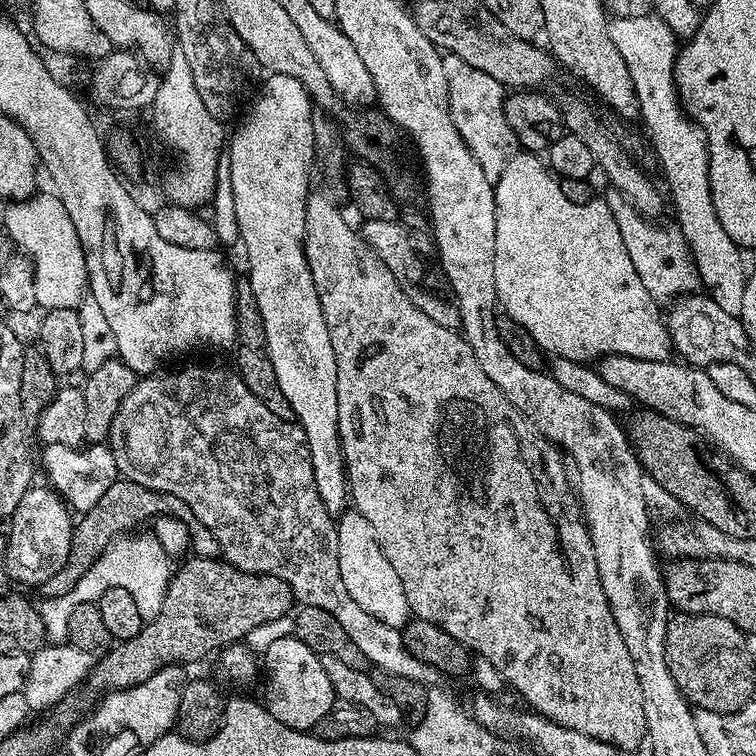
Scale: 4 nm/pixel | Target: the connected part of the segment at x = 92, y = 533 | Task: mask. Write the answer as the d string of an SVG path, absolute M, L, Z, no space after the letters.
M118 478L114 482L114 486L110 486L110 490L106 490L106 494L102 494L98 503L89 512L85 512L79 517L72 533L72 549L69 552L66 566L62 566L62 570L58 570L58 574L54 574L54 578L48 580L47 595L62 596L66 594L98 562L98 558L110 547L113 540L121 534L128 534L139 529L136 528L139 524L146 523L148 519L149 523L157 516L176 516L188 526L190 548L195 555L205 556L211 560L220 556L218 538L214 538L214 534L210 534L210 530L206 530L206 526L202 526L202 522L196 520L190 506L186 506L186 502L182 502L182 498L174 498L174 494L169 492L155 492L146 486L138 486L138 482Z

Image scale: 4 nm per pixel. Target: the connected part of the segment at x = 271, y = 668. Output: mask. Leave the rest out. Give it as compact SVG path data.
M296 635L277 638L262 653L262 680L264 676L264 696L262 703L278 722L291 728L301 730L315 729L317 722L322 719L332 705L337 703L338 697L334 686L330 686L330 677L320 661L320 655L306 642L302 642Z

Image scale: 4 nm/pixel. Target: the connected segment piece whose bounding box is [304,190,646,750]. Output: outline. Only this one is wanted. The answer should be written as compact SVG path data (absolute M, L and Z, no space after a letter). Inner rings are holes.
M313 191L309 195L308 205L306 206L304 253L310 266L310 274L314 278L318 302L322 302L322 314L326 318L326 330L330 330L330 346L334 346L334 358L338 366L338 430L340 431L340 445L344 451L344 466L348 477L350 504L355 511L362 514L362 518L366 518L366 522L370 522L370 527L374 530L374 538L378 538L378 546L382 546L382 554L386 554L390 566L394 566L398 579L402 581L402 590L406 590L408 604L412 607L412 616L418 620L434 622L434 626L442 626L442 630L446 630L446 634L450 634L455 640L462 642L473 653L485 656L494 665L494 670L498 670L498 674L502 674L505 685L509 689L513 688L514 691L520 692L521 698L528 703L525 705L531 711L543 716L544 719L558 722L570 730L578 730L590 738L598 738L602 742L613 744L615 748L631 750L631 748L638 747L639 744L643 745L646 740L646 714L642 710L642 690L638 687L638 674L634 674L634 661L630 658L630 650L626 650L626 642L622 642L622 634L616 636L618 622L614 622L614 614L610 614L610 602L606 602L606 590L602 590L602 578L598 578L598 562L594 562L594 550L590 542L588 526L582 519L580 501L570 483L570 472L566 467L565 457L559 447L550 443L545 436L541 436L525 420L524 415L512 405L510 398L506 398L506 394L502 394L502 390L498 390L498 386L494 386L494 382L490 382L490 378L486 378L486 374L482 374L482 366L478 366L478 358L474 358L474 350L466 343L463 335L455 328L438 326L438 322L434 322L434 318L426 318L426 314L422 314L422 310L418 310L418 306L414 306L414 302L408 300L402 286L398 286L394 274L390 274L390 270L386 270L382 261L369 250L363 235L357 229L355 232L348 225L347 218L336 208L339 208L337 201L332 200L323 191Z

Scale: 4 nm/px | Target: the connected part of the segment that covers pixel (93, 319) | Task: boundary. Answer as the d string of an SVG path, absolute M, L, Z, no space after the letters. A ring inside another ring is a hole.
M51 191L33 194L27 200L12 202L4 212L3 231L13 245L32 262L36 302L41 309L75 308L82 318L82 369L85 373L98 370L102 362L117 359L118 341L105 314L88 292L88 271L78 230L66 214L66 206ZM84 300L84 301L83 301ZM81 303L81 304L80 304Z

